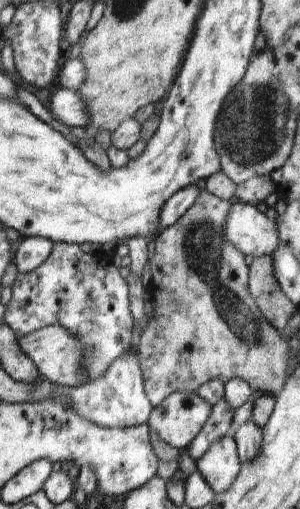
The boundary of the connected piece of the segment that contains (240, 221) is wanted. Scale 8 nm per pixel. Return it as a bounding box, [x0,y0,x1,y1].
[223,199,278,258]

